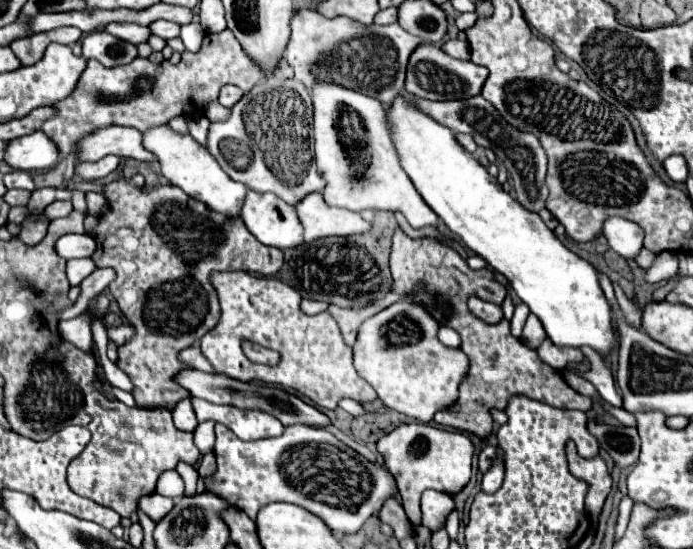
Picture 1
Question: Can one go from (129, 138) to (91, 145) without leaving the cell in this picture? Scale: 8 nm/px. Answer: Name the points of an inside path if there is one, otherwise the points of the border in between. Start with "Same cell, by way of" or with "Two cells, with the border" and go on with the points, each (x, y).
Same cell, by way of (110, 147)

